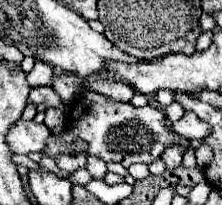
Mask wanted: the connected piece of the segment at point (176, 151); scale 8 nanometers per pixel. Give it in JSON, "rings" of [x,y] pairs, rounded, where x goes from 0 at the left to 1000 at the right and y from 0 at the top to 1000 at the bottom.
{"rings":[[[766,712],[730,751],[730,780],[748,790],[757,820],[802,820],[802,810],[820,810],[820,751],[829,751],[820,712]]]}

